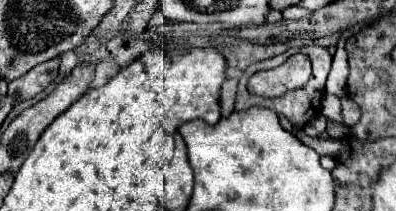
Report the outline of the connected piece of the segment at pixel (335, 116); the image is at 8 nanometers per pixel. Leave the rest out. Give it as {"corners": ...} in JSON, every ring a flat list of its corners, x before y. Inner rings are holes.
{"corners":[[327,94,323,98,323,108,321,108,321,114,333,122,339,122,343,124,343,118,341,118,341,100,337,96,331,96]]}

